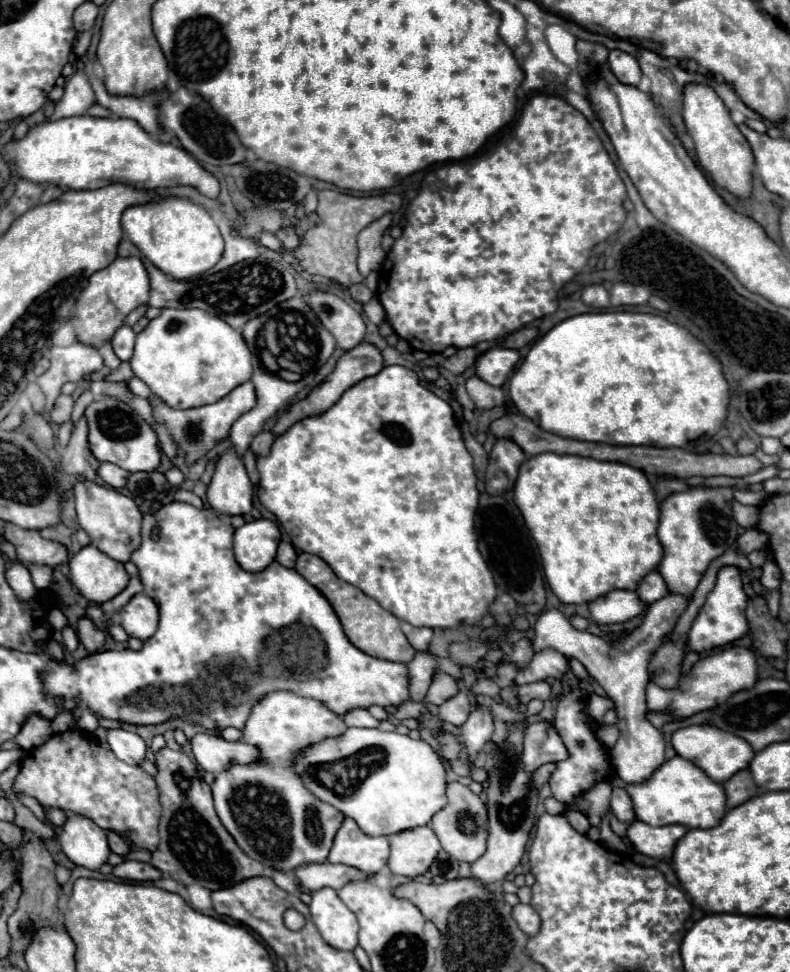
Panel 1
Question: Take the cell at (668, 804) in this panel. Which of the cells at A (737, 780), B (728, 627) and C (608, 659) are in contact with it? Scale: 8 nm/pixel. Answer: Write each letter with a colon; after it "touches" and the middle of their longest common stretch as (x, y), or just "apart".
A: touches (725, 796)
B: apart
C: touches (647, 778)

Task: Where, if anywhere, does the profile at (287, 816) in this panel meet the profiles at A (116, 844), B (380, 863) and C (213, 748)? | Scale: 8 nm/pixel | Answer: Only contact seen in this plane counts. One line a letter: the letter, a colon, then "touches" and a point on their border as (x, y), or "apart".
A: apart
B: touches (333, 839)
C: touches (244, 764)

